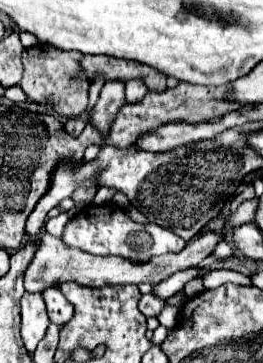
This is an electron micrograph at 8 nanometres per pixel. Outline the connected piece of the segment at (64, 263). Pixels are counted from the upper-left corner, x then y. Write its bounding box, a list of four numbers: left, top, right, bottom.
[25,227,231,293]

